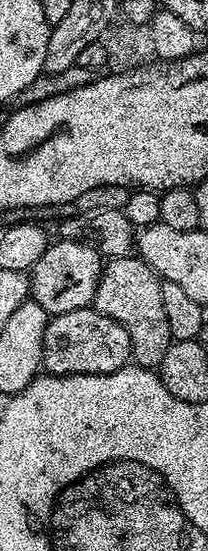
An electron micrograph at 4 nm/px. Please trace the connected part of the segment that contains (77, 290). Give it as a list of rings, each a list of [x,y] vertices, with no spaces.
[[[59,239],[52,242],[45,249],[45,253],[41,253],[41,261],[37,261],[37,265],[29,272],[30,298],[37,305],[41,305],[41,309],[45,309],[48,316],[69,313],[73,309],[92,306],[95,290],[99,284],[99,277],[103,274],[104,266],[104,260],[90,243],[77,239]]]

